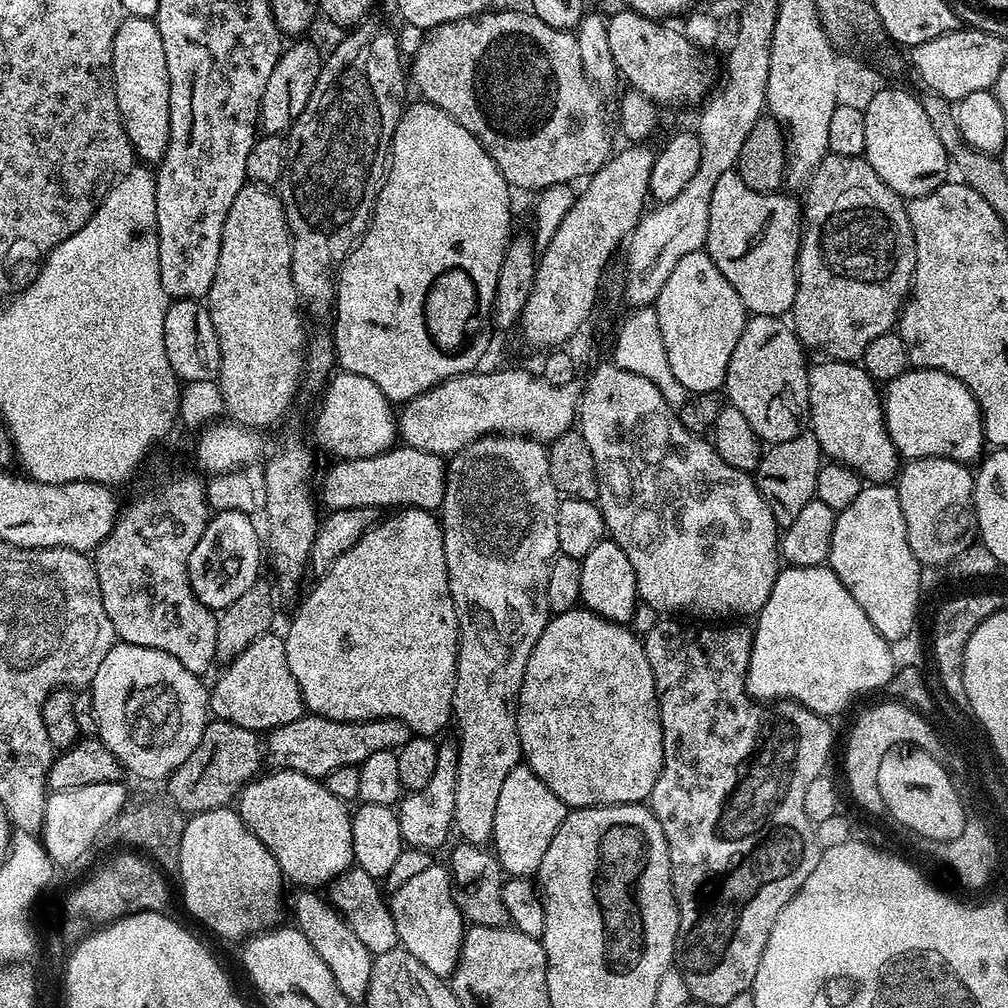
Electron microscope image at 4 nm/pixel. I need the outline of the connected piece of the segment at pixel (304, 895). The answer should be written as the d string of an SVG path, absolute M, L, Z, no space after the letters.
M300 890L295 894L297 896L290 900L290 912L292 908L292 916L296 919L293 920L295 927L299 928L306 942L314 946L318 958L326 962L326 967L330 969L330 974L334 974L334 982L338 982L338 990L342 990L344 997L350 1002L363 1001L370 983L372 952L362 946L354 930L350 930L348 923L323 895L312 890Z

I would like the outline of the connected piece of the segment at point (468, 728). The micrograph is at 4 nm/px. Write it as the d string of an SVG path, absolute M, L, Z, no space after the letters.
M479 436L446 464L444 501L438 509L438 519L444 531L450 594L460 619L460 649L456 655L456 685L452 699L454 724L460 727L460 753L452 822L465 844L484 846L491 841L498 790L502 790L506 774L522 760L516 701L534 642L542 638L542 630L546 630L550 619L546 582L550 582L552 559L560 552L558 506L561 499L550 478L548 449L530 436Z

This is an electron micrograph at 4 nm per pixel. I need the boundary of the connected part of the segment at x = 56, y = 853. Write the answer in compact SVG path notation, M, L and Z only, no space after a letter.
M102 782L77 786L74 790L49 791L44 825L40 827L39 835L54 865L72 864L91 850L92 843L102 836L109 822L129 803L130 796L124 787L123 783Z

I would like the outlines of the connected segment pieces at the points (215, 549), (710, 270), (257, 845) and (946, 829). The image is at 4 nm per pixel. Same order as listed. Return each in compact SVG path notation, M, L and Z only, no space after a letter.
M238 510L215 513L209 519L206 530L202 530L202 538L198 538L194 554L190 554L190 586L198 599L210 609L219 610L238 602L246 590L258 583L259 576L256 575L260 572L260 556L262 560L262 536L256 533L252 519L249 513Z
M701 250L686 254L686 258L678 258L678 266L670 270L670 278L666 278L666 286L662 286L654 307L658 314L658 330L662 330L662 346L666 346L666 358L670 358L674 378L678 378L678 382L682 382L690 394L723 389L730 354L734 354L734 346L738 346L738 338L742 338L746 309L742 298L738 298L738 290L726 282L722 270L714 266L707 251Z
M227 806L206 810L196 815L189 815L182 830L182 846L180 847L180 888L184 891L184 904L188 912L196 920L201 920L212 932L225 936L228 940L251 938L259 933L269 931L281 923L280 911L285 911L286 900L280 895L286 889L286 881L280 875L278 862L274 862L274 854L254 838L254 834L242 822L239 811Z
M901 746L889 750L886 758L882 758L882 766L878 766L878 790L882 794L882 805L887 815L897 819L902 826L908 827L915 833L923 835L928 832L928 836L956 836L956 832L960 832L963 806L959 794L956 793L947 770L920 748Z

